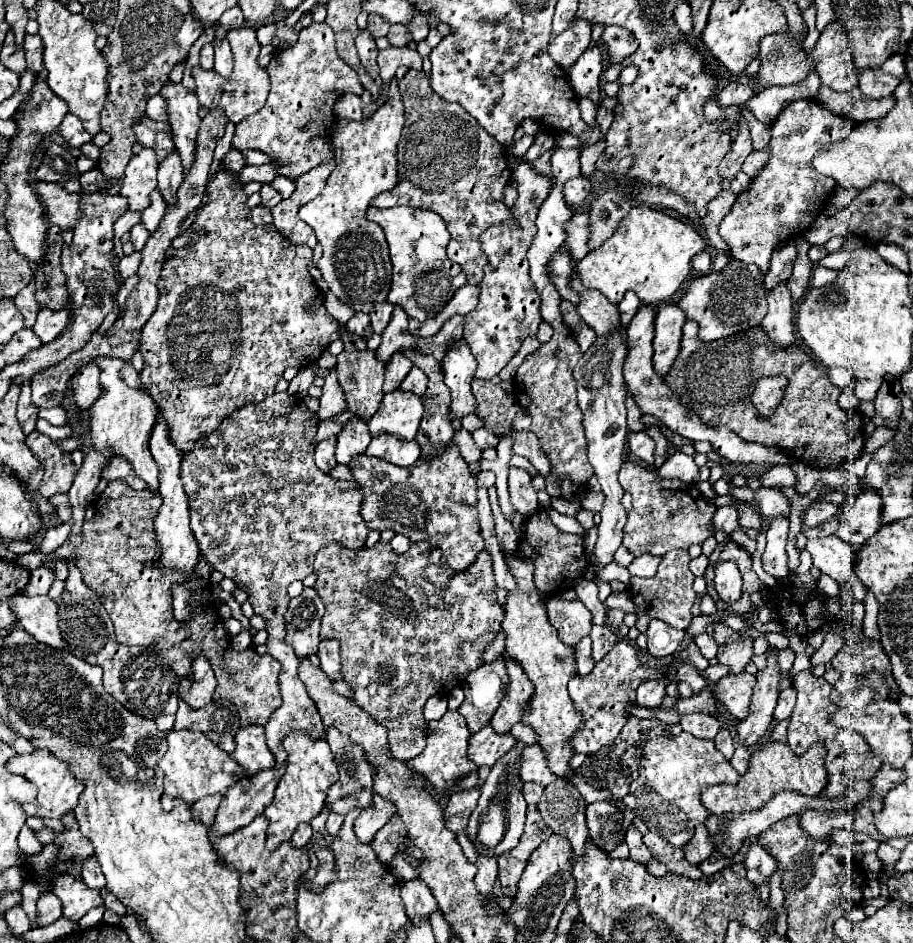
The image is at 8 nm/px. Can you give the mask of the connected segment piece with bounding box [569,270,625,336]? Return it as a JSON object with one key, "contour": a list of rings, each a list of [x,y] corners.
{"contour":[[[573,270],[569,284],[579,294],[579,304],[575,308],[589,328],[593,328],[597,334],[607,334],[607,330],[615,326],[625,336],[625,330],[619,326],[619,312],[615,304],[607,302],[607,298],[603,298],[603,294],[599,294],[597,290],[585,288],[577,270]]]}

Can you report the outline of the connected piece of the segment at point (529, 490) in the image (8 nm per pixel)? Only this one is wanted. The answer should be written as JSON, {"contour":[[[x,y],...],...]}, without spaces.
{"contour":[[[509,468],[509,496],[515,510],[523,516],[531,516],[539,508],[537,492],[531,486],[531,478],[521,468]]]}

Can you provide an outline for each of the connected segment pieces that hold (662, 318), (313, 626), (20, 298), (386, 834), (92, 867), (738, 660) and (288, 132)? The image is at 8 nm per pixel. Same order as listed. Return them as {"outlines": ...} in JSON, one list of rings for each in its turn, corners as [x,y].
{"outlines":[[[[661,304],[657,306],[657,314],[653,320],[655,338],[653,338],[653,364],[659,376],[665,376],[671,368],[677,352],[679,352],[679,338],[681,326],[685,322],[683,310],[675,304]]],[[[303,588],[297,598],[291,598],[285,612],[285,642],[297,656],[317,654],[319,622],[323,618],[323,602],[315,588]]],[[[31,282],[27,288],[23,288],[13,300],[19,308],[19,312],[25,316],[25,328],[31,328],[35,324],[37,312],[39,312],[39,304],[35,302],[35,282]]],[[[393,816],[393,818],[375,834],[375,838],[371,840],[371,846],[375,848],[375,854],[377,854],[379,862],[389,864],[389,862],[395,858],[395,852],[397,852],[397,848],[399,848],[403,830],[405,830],[405,826],[403,826],[403,822],[399,820],[399,816]]],[[[91,856],[85,864],[83,864],[83,872],[81,872],[81,878],[83,882],[89,886],[89,888],[105,888],[105,878],[103,878],[103,872],[101,872],[101,866],[97,862],[95,856]]],[[[743,634],[743,642],[733,642],[727,646],[721,646],[721,650],[717,652],[717,662],[729,668],[729,674],[739,674],[743,672],[743,668],[747,666],[747,662],[753,656],[753,640]]],[[[325,22],[303,28],[299,32],[299,40],[281,52],[275,52],[269,66],[265,68],[271,80],[271,90],[265,106],[253,114],[247,116],[243,122],[235,126],[233,146],[237,150],[259,150],[271,158],[271,164],[277,168],[279,176],[285,176],[289,180],[297,180],[305,172],[313,170],[315,166],[323,164],[325,160],[333,158],[333,144],[331,144],[331,130],[335,124],[335,102],[343,94],[363,94],[363,86],[357,78],[357,74],[335,54],[333,46],[333,30]]]]}

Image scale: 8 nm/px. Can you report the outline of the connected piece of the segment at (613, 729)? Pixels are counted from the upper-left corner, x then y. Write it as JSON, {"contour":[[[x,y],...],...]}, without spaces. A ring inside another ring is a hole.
{"contour":[[[619,640],[613,650],[595,664],[595,668],[587,676],[575,676],[569,682],[569,696],[583,718],[583,728],[571,736],[571,746],[575,754],[593,754],[607,742],[611,742],[621,728],[625,726],[629,712],[635,706],[635,690],[639,684],[647,680],[663,678],[663,672],[649,668],[639,658],[639,650],[633,648],[627,640]]]}

